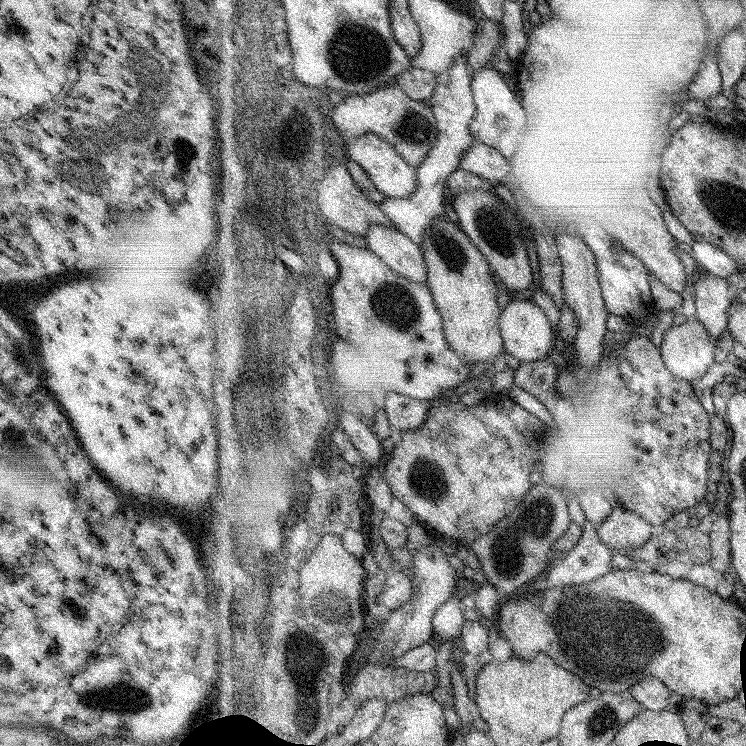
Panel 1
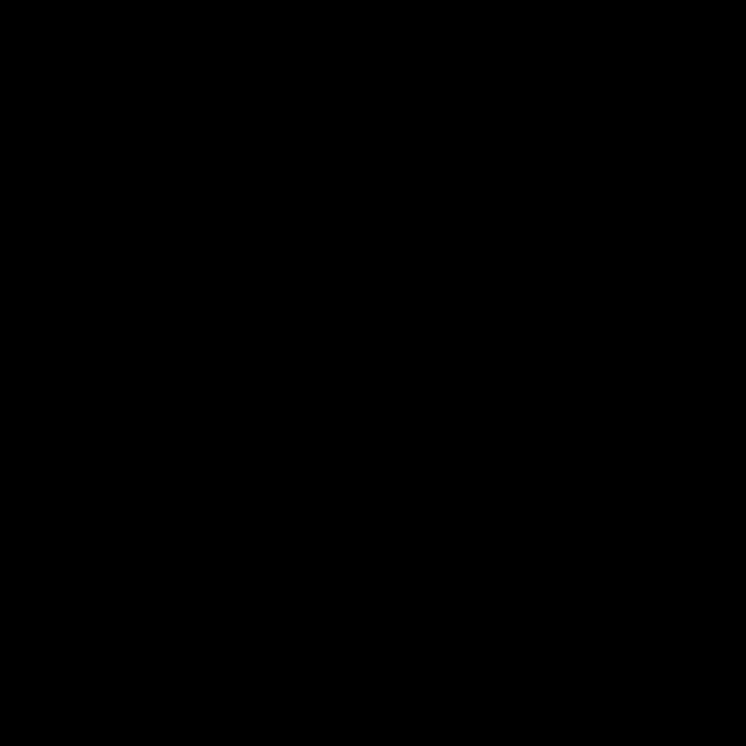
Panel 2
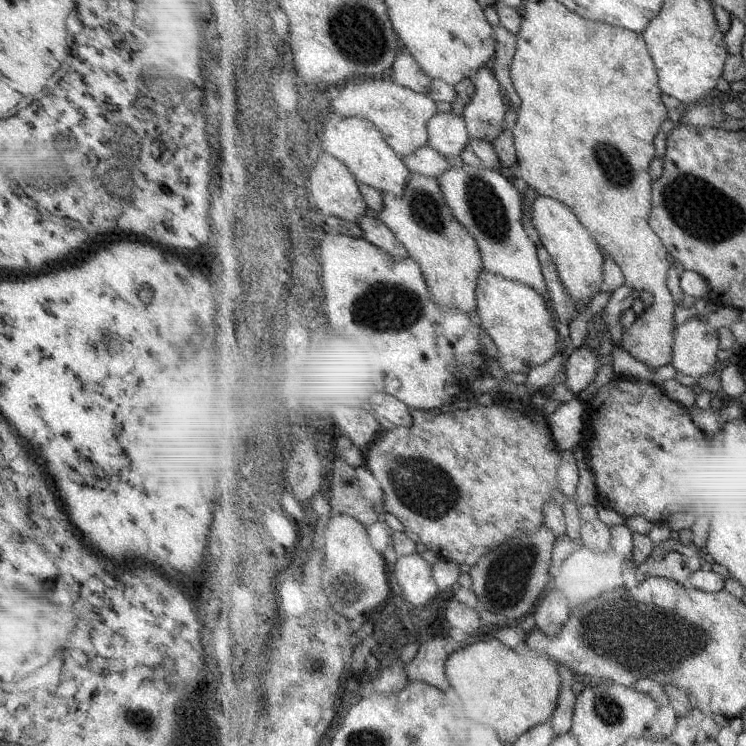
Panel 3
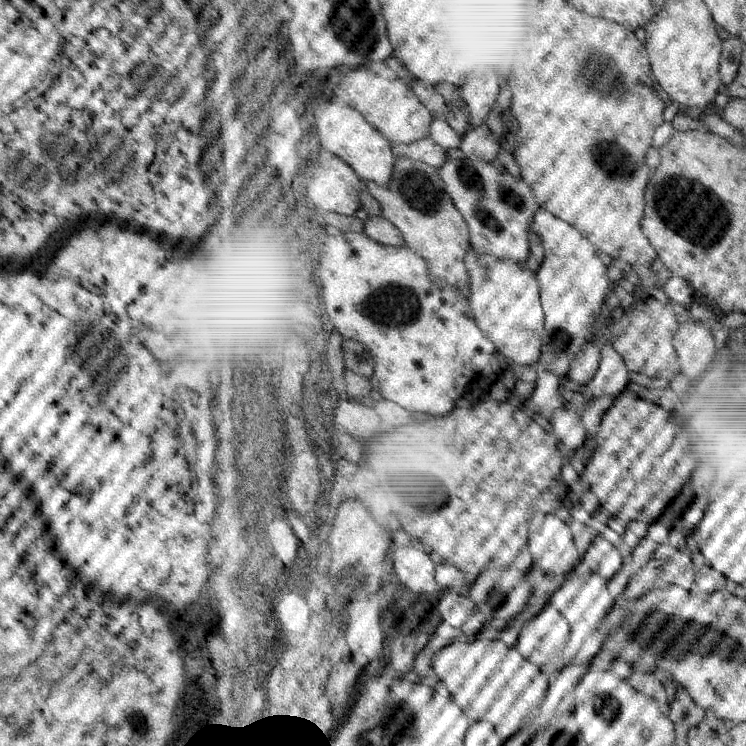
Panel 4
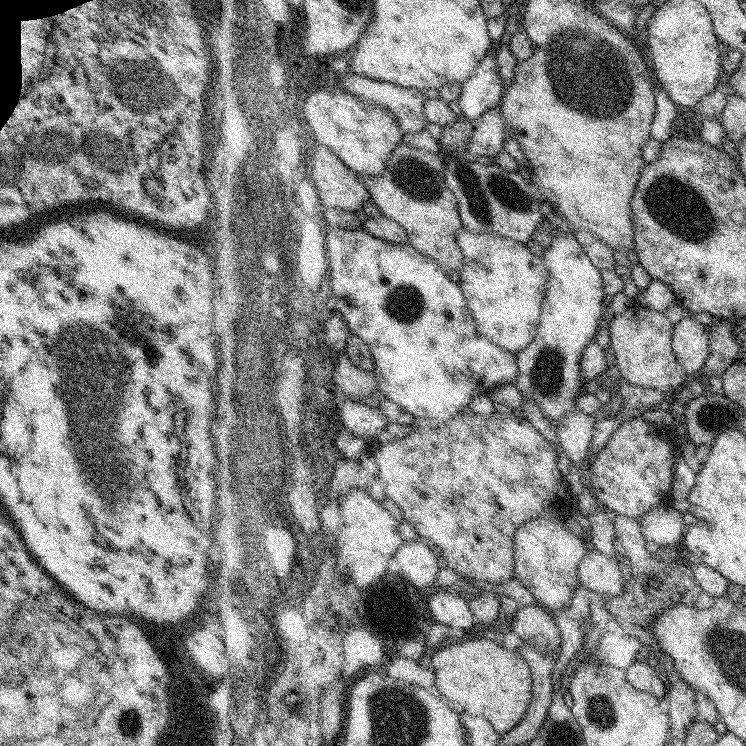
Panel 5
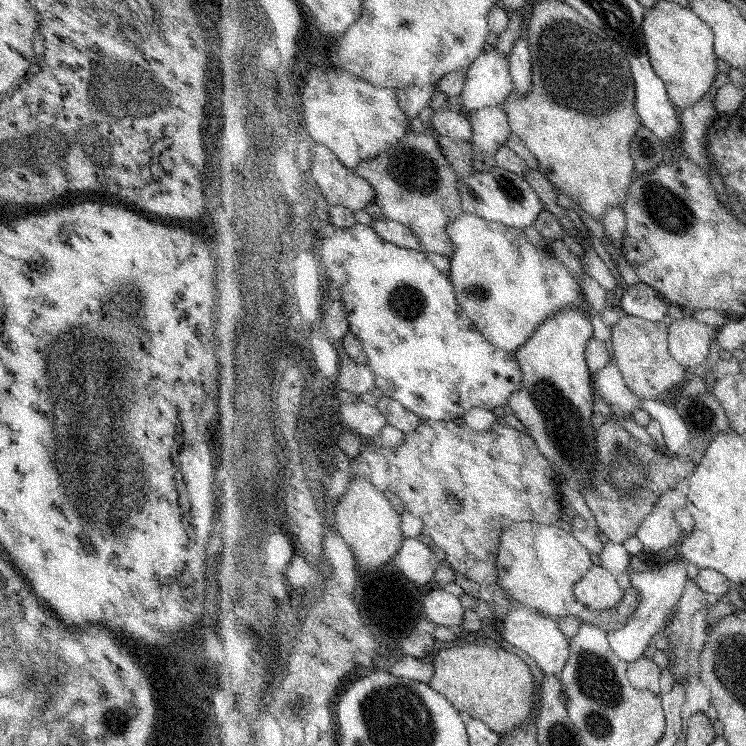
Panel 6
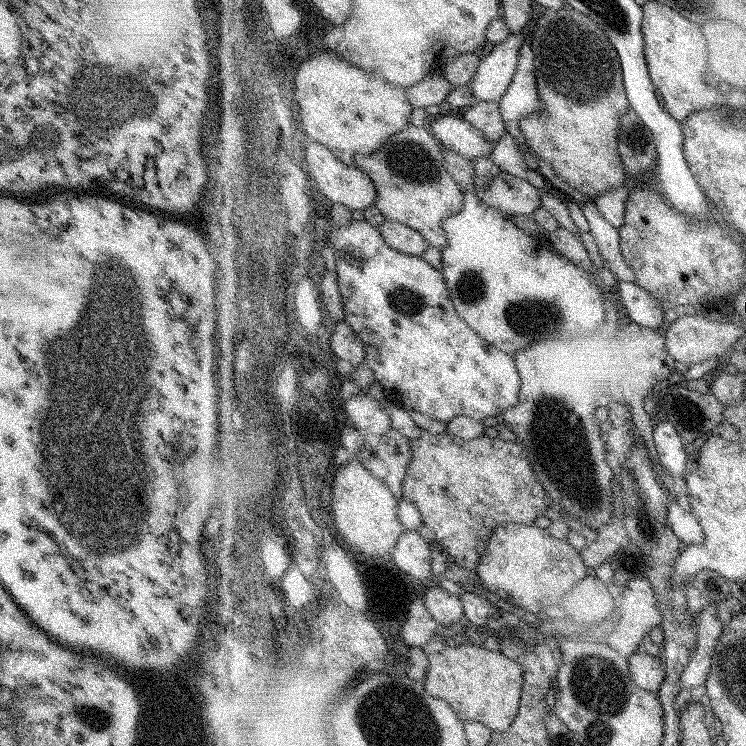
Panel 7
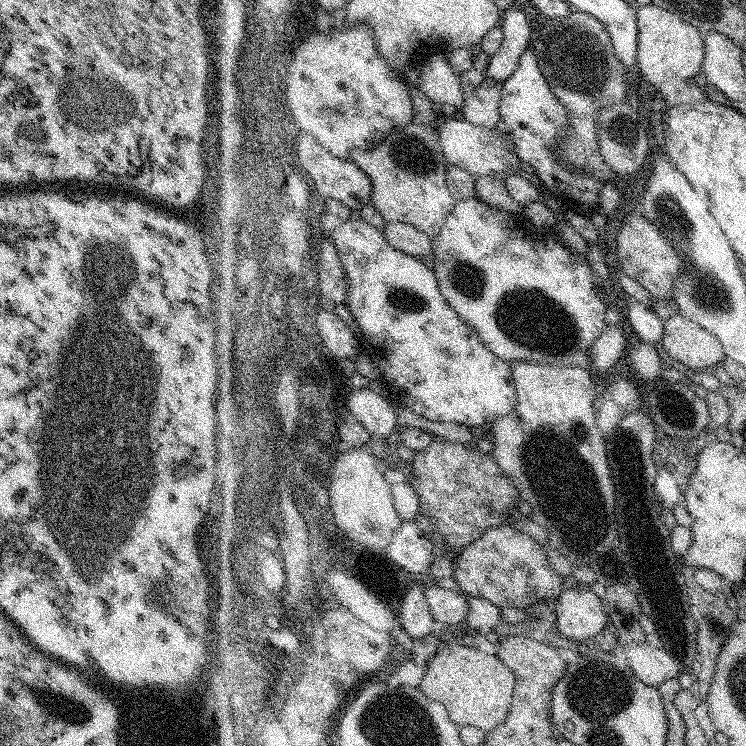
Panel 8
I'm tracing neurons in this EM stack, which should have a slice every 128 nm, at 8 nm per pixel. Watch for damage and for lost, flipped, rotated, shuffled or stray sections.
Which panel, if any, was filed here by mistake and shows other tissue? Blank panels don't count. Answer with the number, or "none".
none

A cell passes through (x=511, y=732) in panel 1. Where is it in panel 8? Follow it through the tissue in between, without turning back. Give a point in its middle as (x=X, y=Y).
(x=478, y=689)

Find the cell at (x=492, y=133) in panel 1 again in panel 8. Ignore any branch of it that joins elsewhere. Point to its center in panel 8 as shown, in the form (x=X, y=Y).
(x=517, y=35)

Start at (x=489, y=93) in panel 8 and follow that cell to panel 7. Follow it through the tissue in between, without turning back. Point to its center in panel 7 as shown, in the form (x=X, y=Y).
(x=487, y=116)

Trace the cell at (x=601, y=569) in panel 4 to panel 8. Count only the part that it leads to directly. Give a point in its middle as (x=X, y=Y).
(x=581, y=616)

